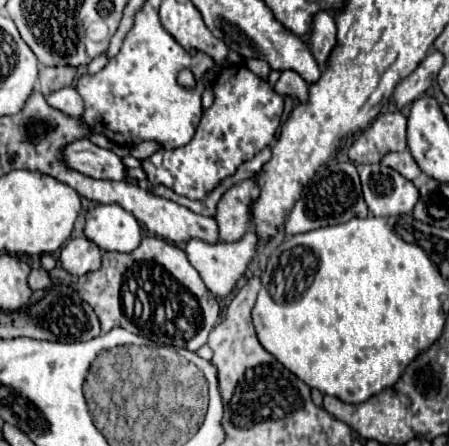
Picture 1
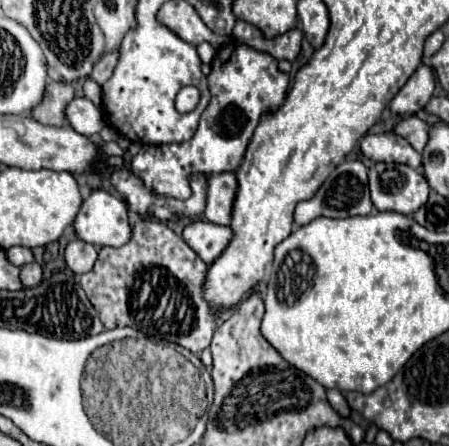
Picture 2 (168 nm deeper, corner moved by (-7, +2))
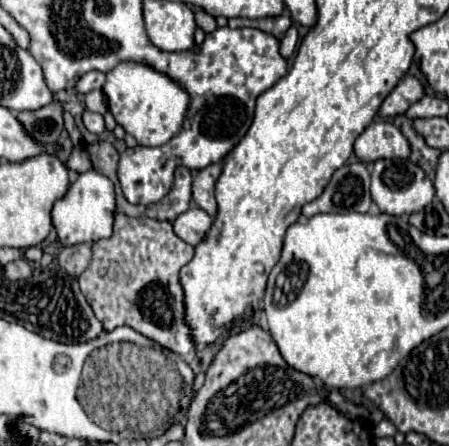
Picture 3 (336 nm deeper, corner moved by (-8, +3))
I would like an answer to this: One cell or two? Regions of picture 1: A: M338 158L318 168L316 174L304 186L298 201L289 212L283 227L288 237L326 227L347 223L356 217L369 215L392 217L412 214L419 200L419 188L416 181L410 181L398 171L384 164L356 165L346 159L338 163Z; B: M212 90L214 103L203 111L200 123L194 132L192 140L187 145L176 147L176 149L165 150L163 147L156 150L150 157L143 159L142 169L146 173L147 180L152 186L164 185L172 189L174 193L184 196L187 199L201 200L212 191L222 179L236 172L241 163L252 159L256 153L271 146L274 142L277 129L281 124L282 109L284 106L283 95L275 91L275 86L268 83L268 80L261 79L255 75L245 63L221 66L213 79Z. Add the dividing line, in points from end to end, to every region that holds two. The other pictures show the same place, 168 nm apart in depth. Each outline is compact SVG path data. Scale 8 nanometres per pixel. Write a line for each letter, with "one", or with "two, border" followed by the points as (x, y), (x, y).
A: two, border (357, 165), (356, 169), (360, 180), (361, 192), (370, 214)
B: one

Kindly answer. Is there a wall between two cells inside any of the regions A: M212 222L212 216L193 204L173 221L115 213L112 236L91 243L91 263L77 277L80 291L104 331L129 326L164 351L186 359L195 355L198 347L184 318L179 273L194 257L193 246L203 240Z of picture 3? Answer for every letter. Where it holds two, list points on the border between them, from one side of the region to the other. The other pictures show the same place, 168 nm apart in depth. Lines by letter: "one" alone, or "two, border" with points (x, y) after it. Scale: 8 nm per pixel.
A: two, border (171, 221), (172, 229), (192, 247)

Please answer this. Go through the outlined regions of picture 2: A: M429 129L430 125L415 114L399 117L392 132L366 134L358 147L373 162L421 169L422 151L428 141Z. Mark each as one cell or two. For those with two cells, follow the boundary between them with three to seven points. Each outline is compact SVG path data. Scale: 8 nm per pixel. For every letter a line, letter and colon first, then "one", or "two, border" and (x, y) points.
A: two, border (391, 132), (402, 136), (421, 153)

